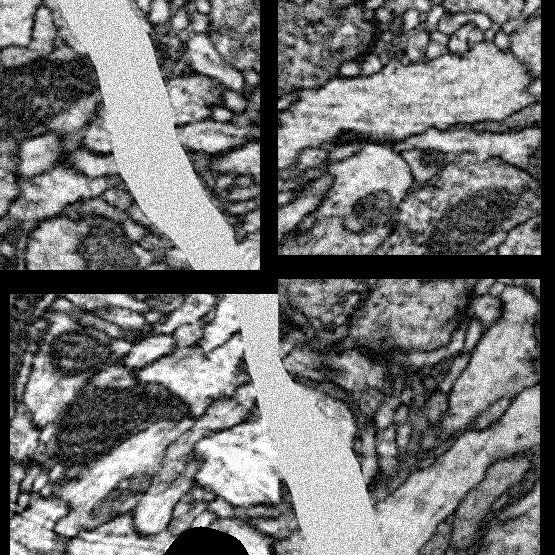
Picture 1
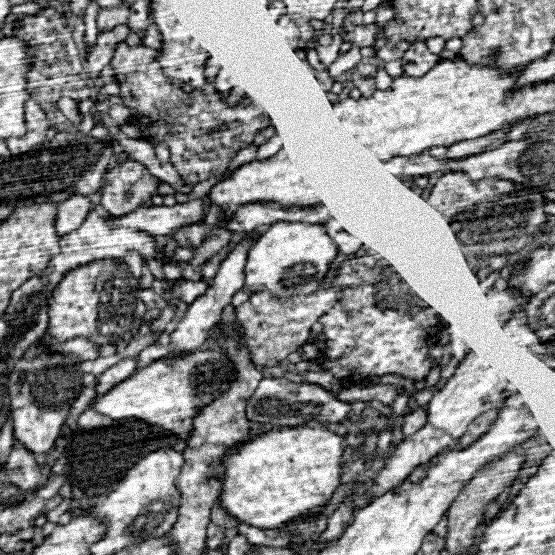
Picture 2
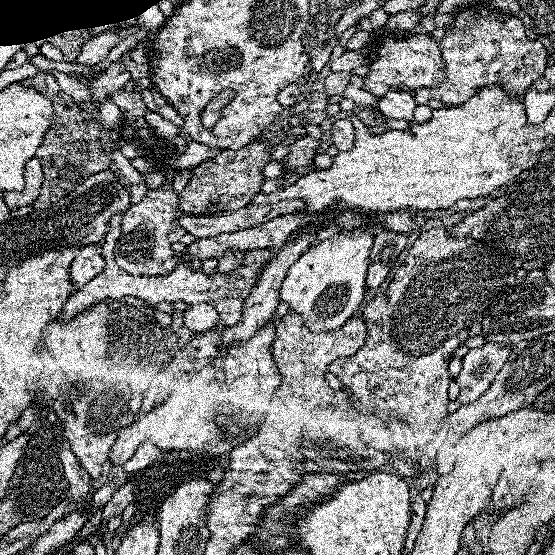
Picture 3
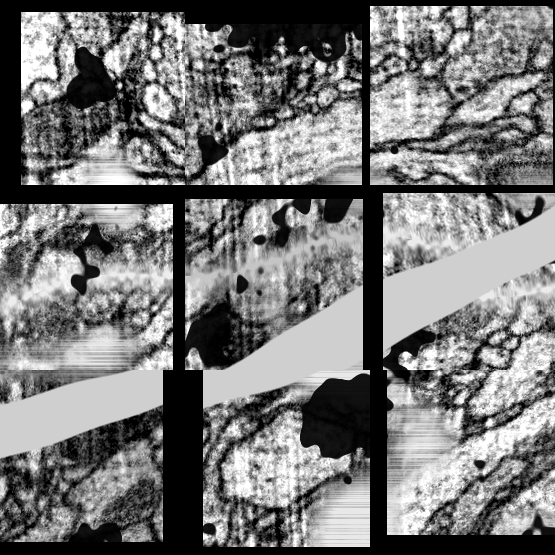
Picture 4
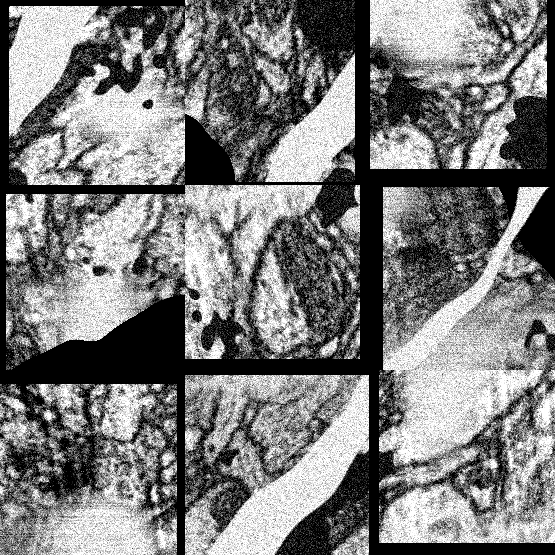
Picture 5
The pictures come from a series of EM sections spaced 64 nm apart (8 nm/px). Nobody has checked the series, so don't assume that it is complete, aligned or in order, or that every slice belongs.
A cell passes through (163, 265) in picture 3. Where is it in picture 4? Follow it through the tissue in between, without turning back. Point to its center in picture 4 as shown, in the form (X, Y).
(143, 157)

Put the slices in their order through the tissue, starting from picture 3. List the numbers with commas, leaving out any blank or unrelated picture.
3, 5, 2, 1, 4

